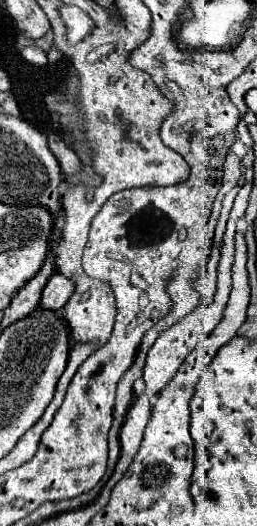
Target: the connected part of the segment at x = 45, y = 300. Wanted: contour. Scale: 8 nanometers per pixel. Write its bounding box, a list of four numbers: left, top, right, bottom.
[39,274,73,310]

